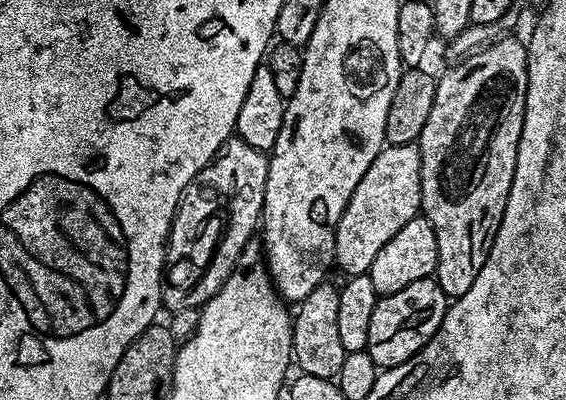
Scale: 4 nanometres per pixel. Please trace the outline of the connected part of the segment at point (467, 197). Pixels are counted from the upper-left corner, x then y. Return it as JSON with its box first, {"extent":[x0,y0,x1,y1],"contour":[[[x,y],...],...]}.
{"extent":[420,36,528,300],"contour":[[[507,36],[482,47],[476,53],[459,59],[444,75],[441,73],[437,77],[430,120],[426,120],[420,133],[420,209],[438,236],[435,280],[452,300],[461,298],[470,284],[474,284],[478,272],[482,272],[482,264],[486,264],[486,256],[490,256],[490,248],[506,208],[506,196],[510,196],[510,184],[514,184],[514,164],[518,164],[518,144],[522,136],[528,87],[528,48],[521,39],[519,42],[514,37]]]}

